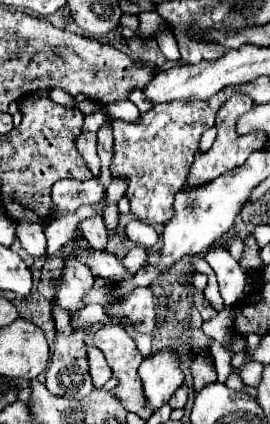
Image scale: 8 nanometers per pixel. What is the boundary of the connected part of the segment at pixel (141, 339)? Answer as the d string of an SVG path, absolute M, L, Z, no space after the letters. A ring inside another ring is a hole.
M126 317L109 318L108 323L123 323L126 331L133 336L133 340L135 340L135 344L137 344L139 352L141 352L143 356L149 356L149 354L151 354L151 336L149 336L149 334L139 334L139 332L136 332L130 324L129 319Z

